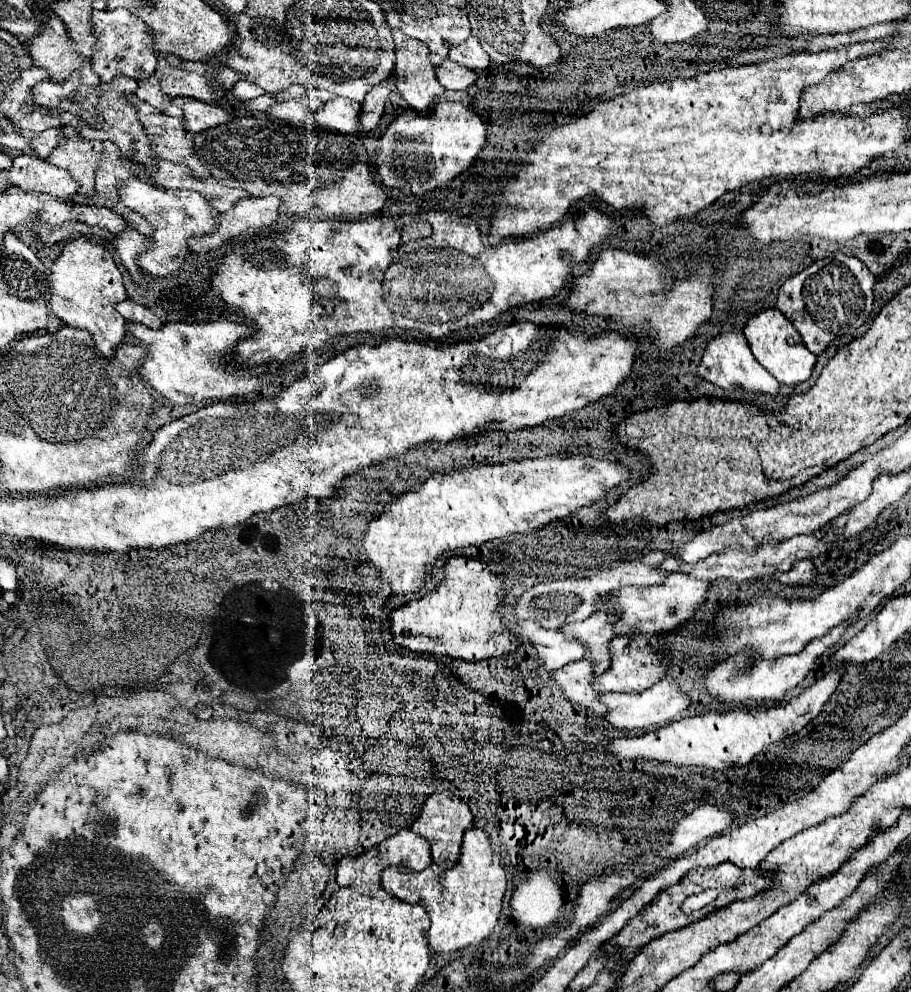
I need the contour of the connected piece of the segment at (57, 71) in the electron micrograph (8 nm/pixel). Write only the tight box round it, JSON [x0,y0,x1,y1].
[28,16,100,84]

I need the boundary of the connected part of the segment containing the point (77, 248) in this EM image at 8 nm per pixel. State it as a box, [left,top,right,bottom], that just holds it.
[50,238,126,357]

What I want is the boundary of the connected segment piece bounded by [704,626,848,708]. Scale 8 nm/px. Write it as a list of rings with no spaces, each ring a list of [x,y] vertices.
[[[840,626],[840,630],[832,630],[832,634],[826,634],[820,640],[812,640],[800,654],[790,654],[790,656],[780,656],[774,660],[764,660],[764,658],[756,658],[754,666],[748,668],[744,674],[736,674],[736,668],[744,668],[744,658],[736,656],[730,658],[724,664],[716,664],[712,670],[708,670],[706,678],[704,678],[704,686],[710,686],[710,694],[714,698],[718,698],[724,704],[738,704],[738,706],[756,706],[760,702],[776,702],[780,700],[788,690],[792,690],[794,686],[798,686],[804,676],[814,668],[816,658],[824,654],[824,650],[832,644],[836,644],[844,630],[848,626]]]

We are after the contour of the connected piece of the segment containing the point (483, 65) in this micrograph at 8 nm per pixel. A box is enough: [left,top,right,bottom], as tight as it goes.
[448,36,490,72]

